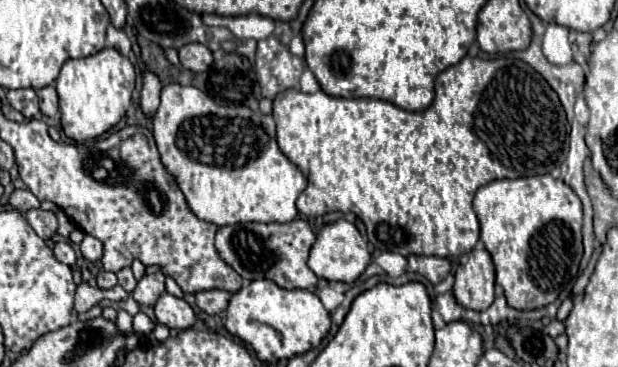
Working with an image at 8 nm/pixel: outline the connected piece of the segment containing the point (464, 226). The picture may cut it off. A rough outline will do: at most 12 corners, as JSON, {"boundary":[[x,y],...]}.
{"boundary":[[464,57],[424,113],[288,89],[306,217],[378,251],[478,243],[494,179],[568,155],[554,89]]}

